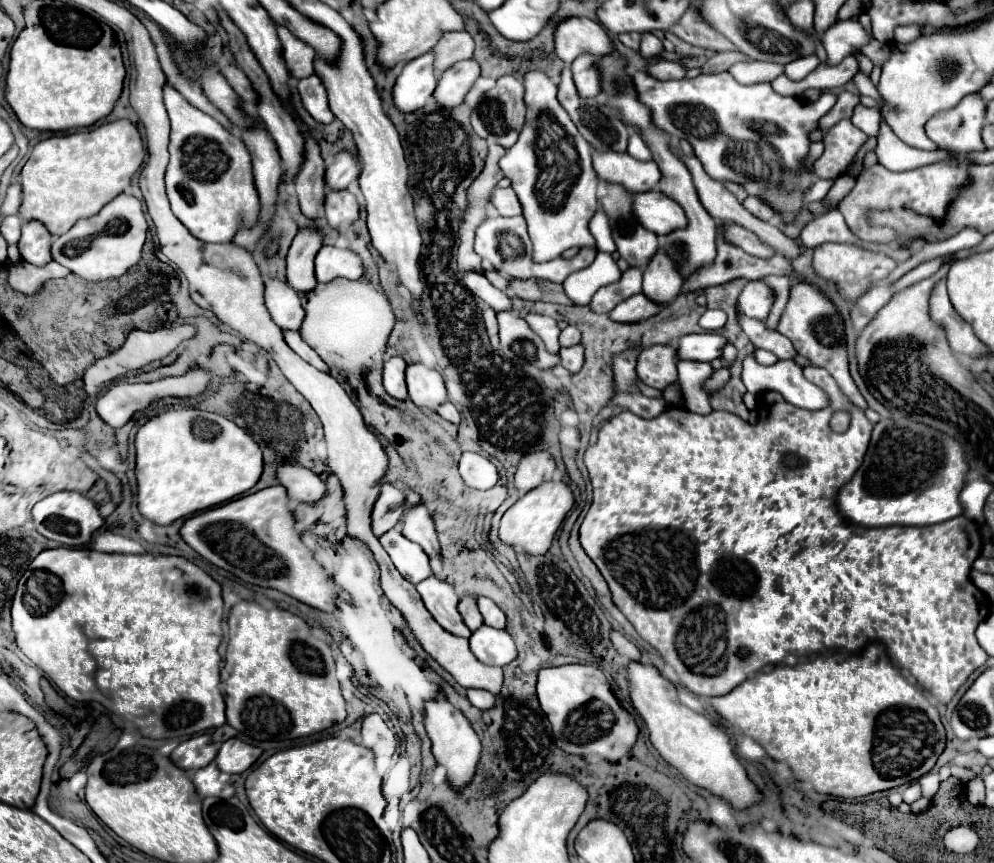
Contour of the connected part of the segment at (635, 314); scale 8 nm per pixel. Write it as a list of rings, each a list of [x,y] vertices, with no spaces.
[[[634,294],[630,298],[626,298],[624,302],[620,302],[612,312],[610,318],[618,320],[618,322],[640,322],[646,320],[654,314],[658,314],[664,306],[660,306],[658,302],[650,300],[644,294]]]

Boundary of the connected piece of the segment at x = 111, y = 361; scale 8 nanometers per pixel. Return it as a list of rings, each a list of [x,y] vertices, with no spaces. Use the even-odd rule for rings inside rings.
[[[188,324],[170,328],[170,330],[160,328],[160,330],[152,330],[152,332],[132,330],[132,332],[128,334],[128,338],[126,338],[126,342],[124,342],[122,348],[114,350],[112,354],[108,354],[108,356],[104,356],[104,358],[98,358],[98,360],[94,362],[94,366],[88,366],[88,368],[84,370],[84,384],[86,384],[88,388],[92,388],[92,392],[94,392],[96,388],[100,388],[100,386],[104,386],[106,382],[112,382],[112,380],[128,374],[130,370],[138,370],[138,368],[154,362],[154,360],[162,360],[162,358],[168,356],[182,340],[188,340],[190,336],[194,336],[194,326],[188,326]]]

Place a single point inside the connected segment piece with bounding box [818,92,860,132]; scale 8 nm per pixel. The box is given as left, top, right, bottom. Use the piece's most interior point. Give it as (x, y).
(843, 108)

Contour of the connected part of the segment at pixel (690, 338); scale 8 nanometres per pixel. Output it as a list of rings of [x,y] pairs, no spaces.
[[[716,332],[688,334],[678,342],[678,358],[690,358],[698,362],[712,362],[722,358],[722,350],[728,340]]]

